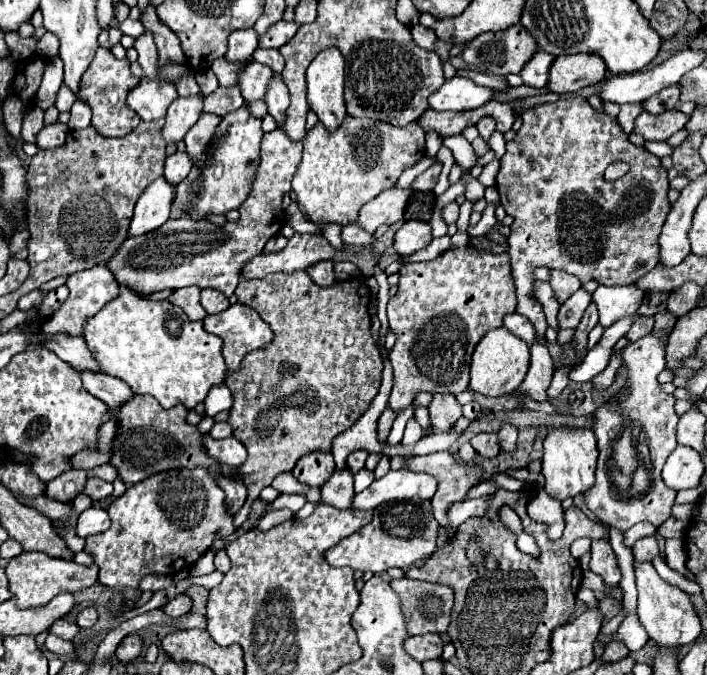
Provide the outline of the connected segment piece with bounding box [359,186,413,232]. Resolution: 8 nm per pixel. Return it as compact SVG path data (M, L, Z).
M397 186L381 192L377 198L373 198L369 204L361 208L359 226L367 232L375 232L381 224L395 224L397 220L403 218L411 194L413 194L411 188L401 190Z

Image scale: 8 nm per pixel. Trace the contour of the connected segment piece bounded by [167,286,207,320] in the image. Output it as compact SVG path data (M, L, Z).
M187 286L187 288L177 288L173 294L167 298L171 304L181 306L181 310L187 314L189 320L203 320L207 312L199 304L199 288L197 286Z

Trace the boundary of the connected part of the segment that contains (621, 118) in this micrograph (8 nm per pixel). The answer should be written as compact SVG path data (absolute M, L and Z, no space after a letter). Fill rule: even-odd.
M625 104L625 106L621 106L621 112L619 112L619 116L617 116L619 126L621 126L627 134L631 134L631 132L633 132L633 122L635 122L635 118L637 118L641 112L643 112L641 104Z

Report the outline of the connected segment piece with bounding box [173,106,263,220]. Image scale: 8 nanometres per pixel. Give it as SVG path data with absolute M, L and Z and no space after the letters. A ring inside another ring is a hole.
M241 106L239 110L227 114L217 126L215 140L211 142L211 168L207 166L205 170L199 170L197 166L193 166L187 180L177 186L173 204L181 210L187 210L185 214L195 220L205 218L207 214L227 214L229 210L239 208L251 190L251 182L259 166L257 162L261 138L261 120L255 118L247 106Z

